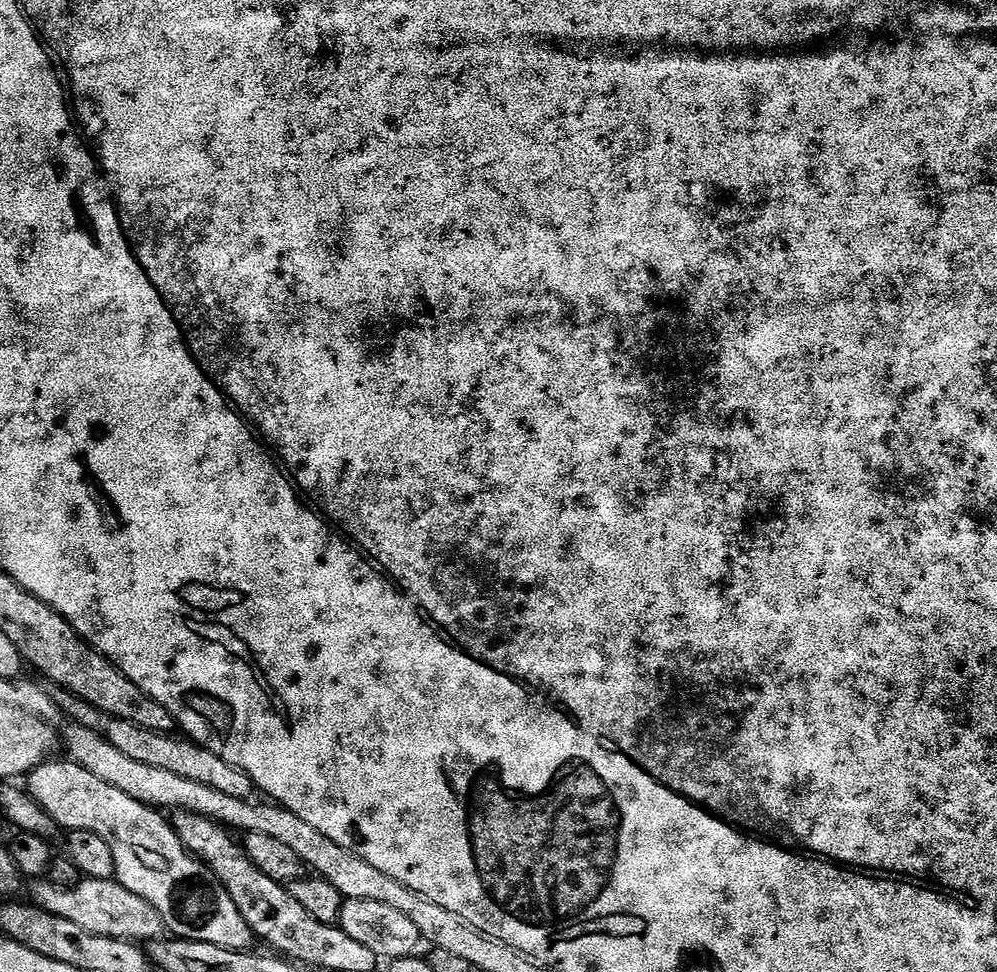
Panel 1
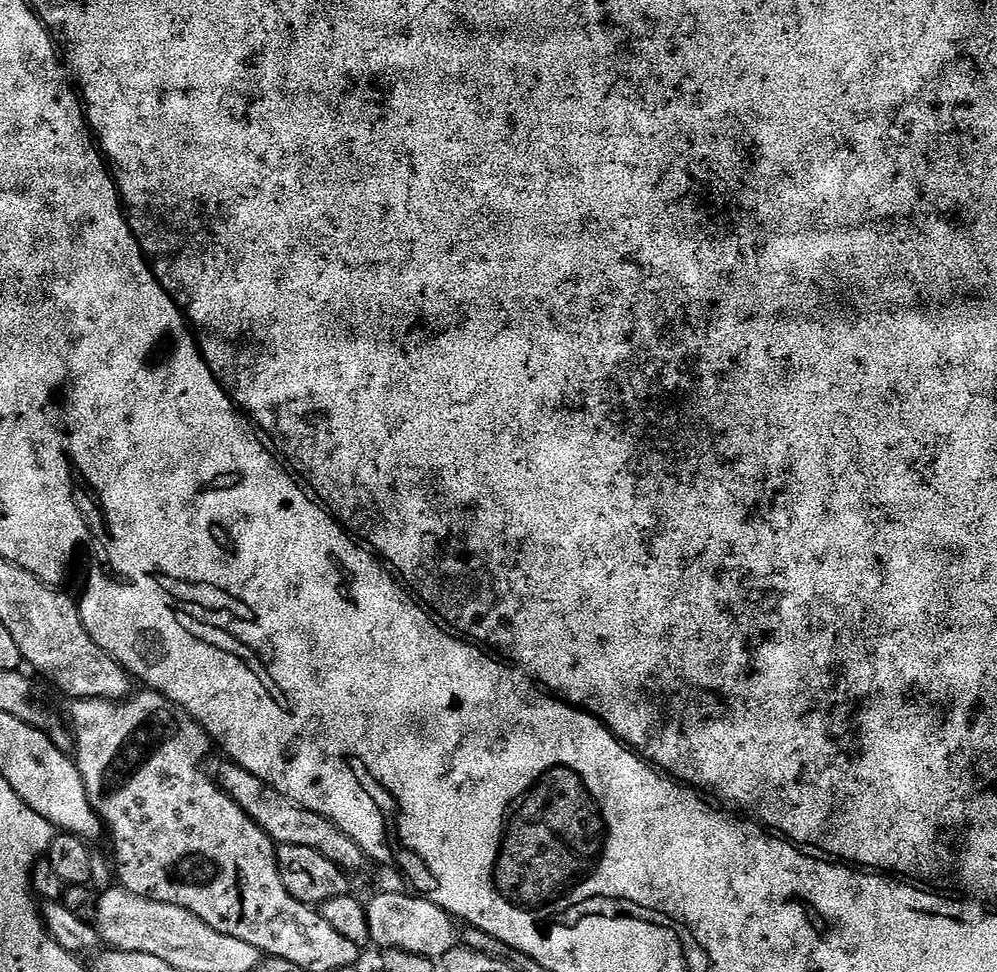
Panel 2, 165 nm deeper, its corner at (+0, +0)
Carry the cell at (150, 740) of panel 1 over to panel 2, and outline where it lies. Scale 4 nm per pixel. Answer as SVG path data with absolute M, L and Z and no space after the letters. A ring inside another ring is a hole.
M231 762L223 763L217 766L216 772L214 771L216 783L227 796L238 802L238 806L242 806L242 810L246 810L246 814L250 814L250 818L254 818L254 822L258 822L258 826L262 826L264 833L277 846L307 846L310 850L318 850L318 854L330 858L330 862L334 862L349 874L369 867L370 861L362 846L358 846L358 842L354 842L350 834L342 834L342 830L334 826L334 822L330 822L322 814L314 814L314 810L306 810L290 802L286 794L278 794L274 786L262 782L262 778L250 774L250 770Z

